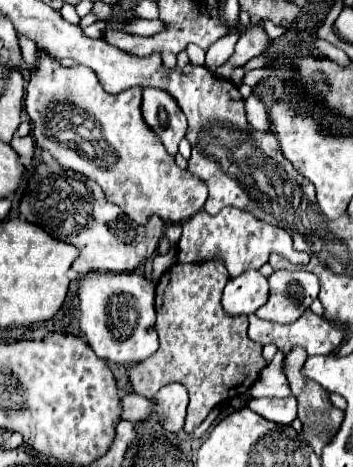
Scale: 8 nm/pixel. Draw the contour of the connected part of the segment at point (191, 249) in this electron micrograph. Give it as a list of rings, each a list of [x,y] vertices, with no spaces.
[[[224,208],[214,216],[200,210],[192,218],[188,218],[182,228],[184,232],[178,242],[178,262],[204,262],[210,258],[222,258],[232,278],[240,276],[250,268],[262,268],[268,262],[270,252],[278,252],[296,266],[306,266],[310,261],[308,253],[296,252],[292,248],[292,238],[288,232],[260,222],[250,212],[240,208]]]

